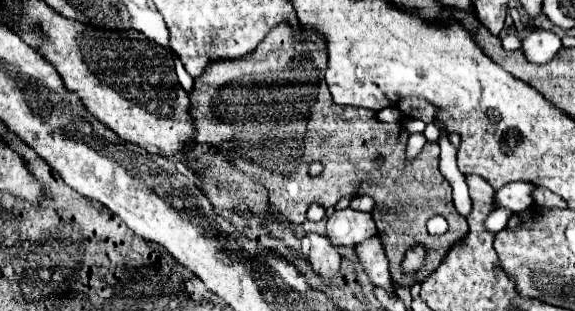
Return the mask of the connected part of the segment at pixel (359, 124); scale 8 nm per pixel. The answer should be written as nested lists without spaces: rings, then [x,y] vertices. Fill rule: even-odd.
[[[283,21],[283,25],[277,25],[247,57],[211,63],[207,73],[195,79],[195,89],[189,93],[191,113],[197,121],[199,145],[211,143],[213,147],[219,147],[223,157],[231,159],[243,173],[251,173],[253,179],[261,181],[269,189],[273,209],[291,225],[303,223],[309,205],[315,201],[323,207],[333,207],[345,195],[373,197],[375,209],[371,215],[387,249],[391,277],[397,277],[397,257],[405,257],[405,253],[417,245],[425,247],[425,263],[429,263],[429,267],[439,265],[451,245],[463,239],[469,231],[465,217],[459,215],[453,205],[451,185],[439,171],[439,145],[425,143],[421,153],[413,161],[407,161],[405,147],[409,133],[403,129],[403,125],[399,125],[397,137],[397,125],[377,121],[375,111],[335,105],[323,77],[327,69],[327,45],[323,45],[323,41],[315,41],[317,33],[307,33],[307,29],[301,27],[299,33],[295,33],[295,29]],[[377,157],[383,157],[383,165],[375,165]],[[313,161],[321,161],[325,165],[323,175],[315,179],[307,173],[307,167]],[[433,215],[445,217],[449,223],[449,231],[441,237],[433,237],[425,229],[427,217]]]

